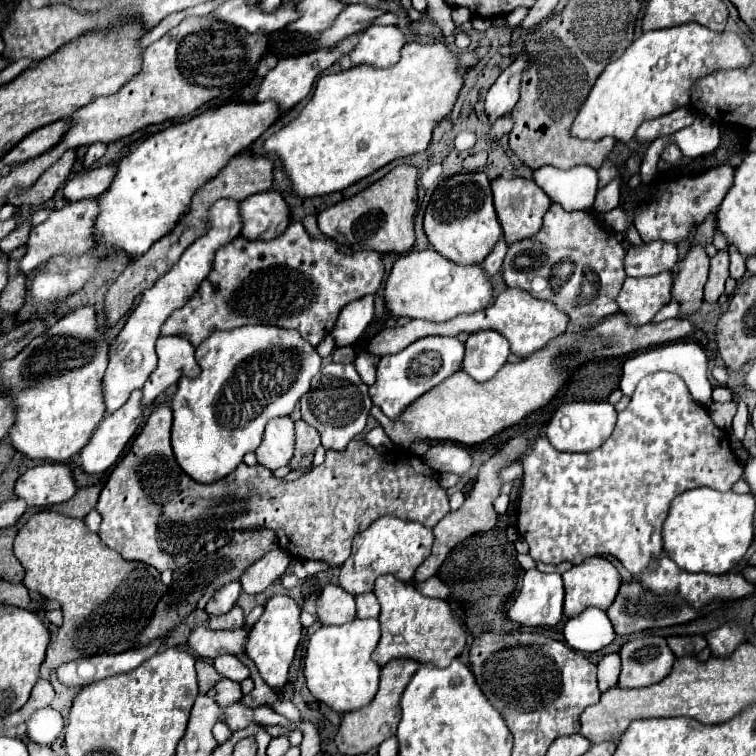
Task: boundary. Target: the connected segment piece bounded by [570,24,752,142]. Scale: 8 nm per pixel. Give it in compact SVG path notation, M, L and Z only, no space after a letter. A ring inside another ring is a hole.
M700 24L646 32L598 76L570 128L570 136L580 140L602 140L612 136L618 142L628 142L642 122L690 104L690 90L702 76L716 70L742 68L748 66L750 60L752 52L734 32L716 34Z

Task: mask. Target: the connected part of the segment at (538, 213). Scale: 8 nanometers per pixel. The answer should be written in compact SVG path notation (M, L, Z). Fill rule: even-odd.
M496 178L496 180L492 180L492 192L494 192L494 206L496 206L496 214L498 214L506 244L514 244L524 238L532 238L540 230L544 214L548 212L552 200L532 180Z

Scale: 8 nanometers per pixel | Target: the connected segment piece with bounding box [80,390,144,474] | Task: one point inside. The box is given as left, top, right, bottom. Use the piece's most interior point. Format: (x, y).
(106, 445)

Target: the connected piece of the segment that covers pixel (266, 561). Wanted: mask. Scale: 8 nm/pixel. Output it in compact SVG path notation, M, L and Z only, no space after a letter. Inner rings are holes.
M282 548L268 552L266 556L262 556L262 560L254 562L242 576L240 576L240 584L242 590L248 594L258 594L264 592L274 580L276 580L276 568L278 568L278 578L286 572L290 562L290 554Z

